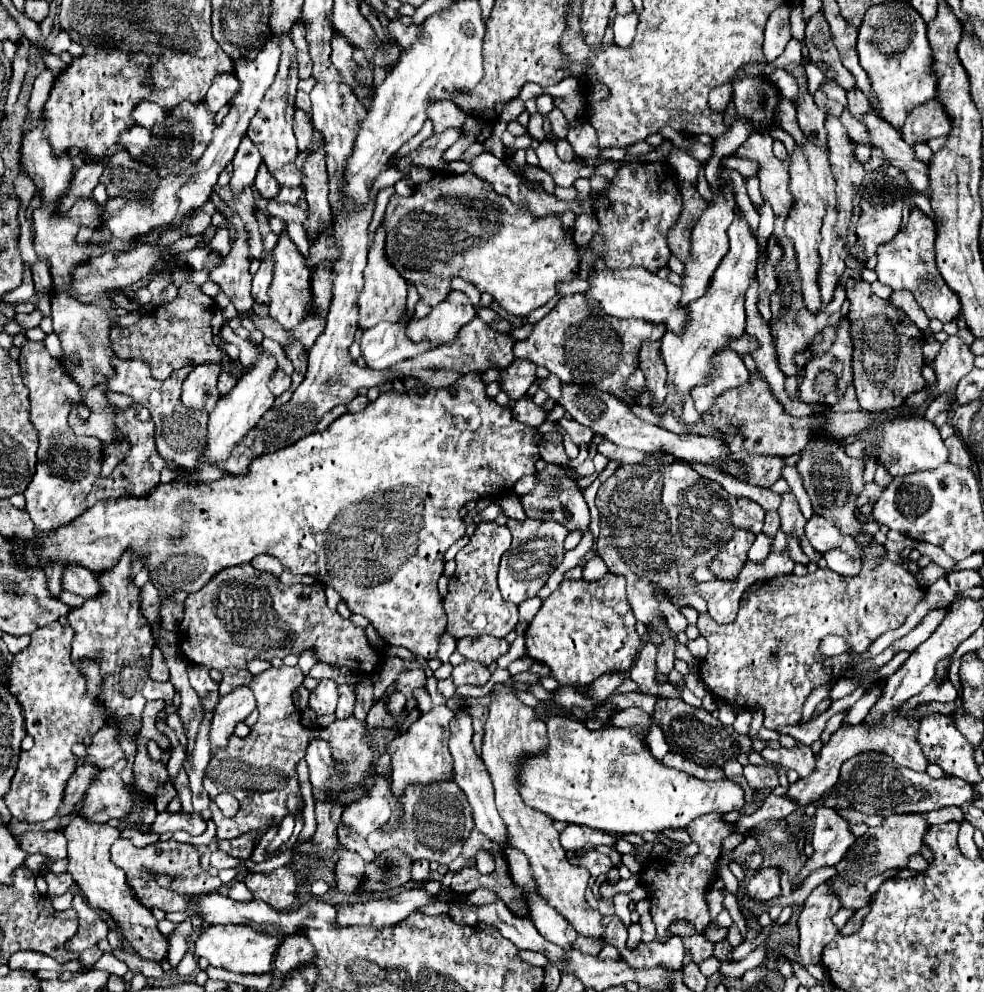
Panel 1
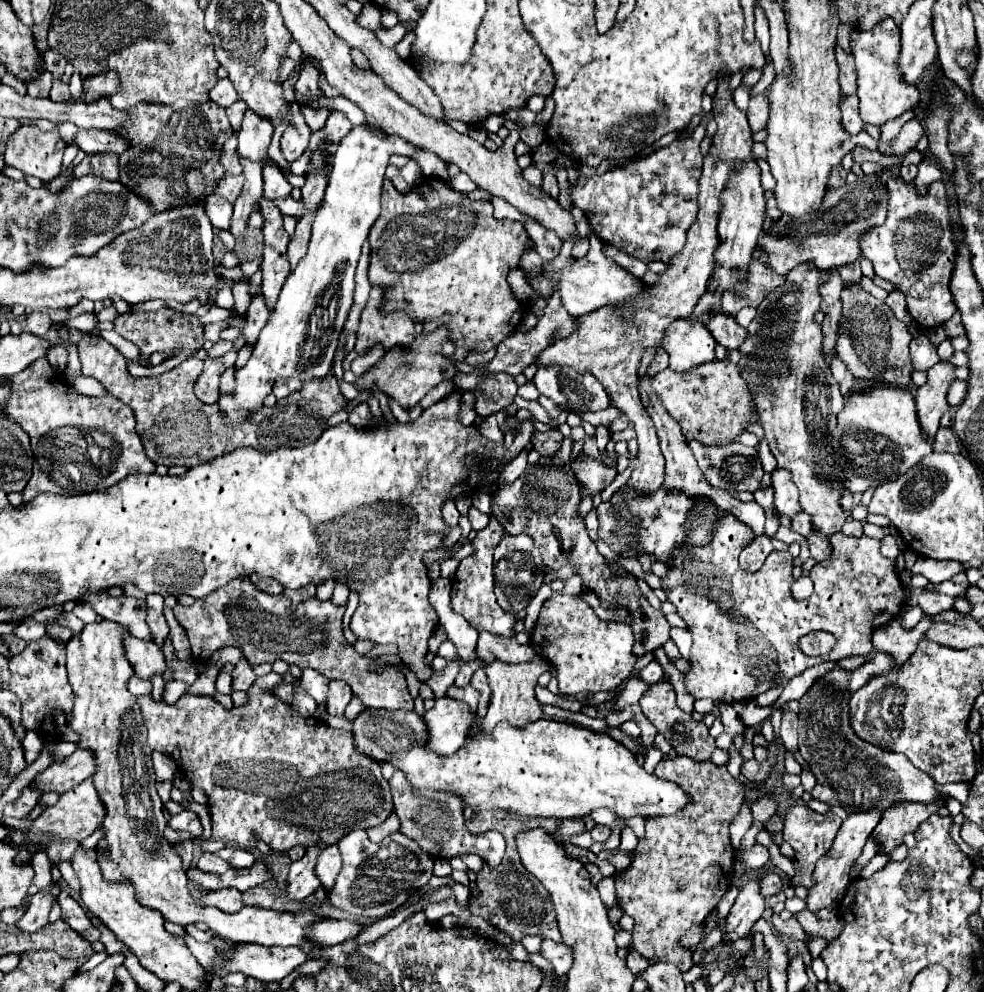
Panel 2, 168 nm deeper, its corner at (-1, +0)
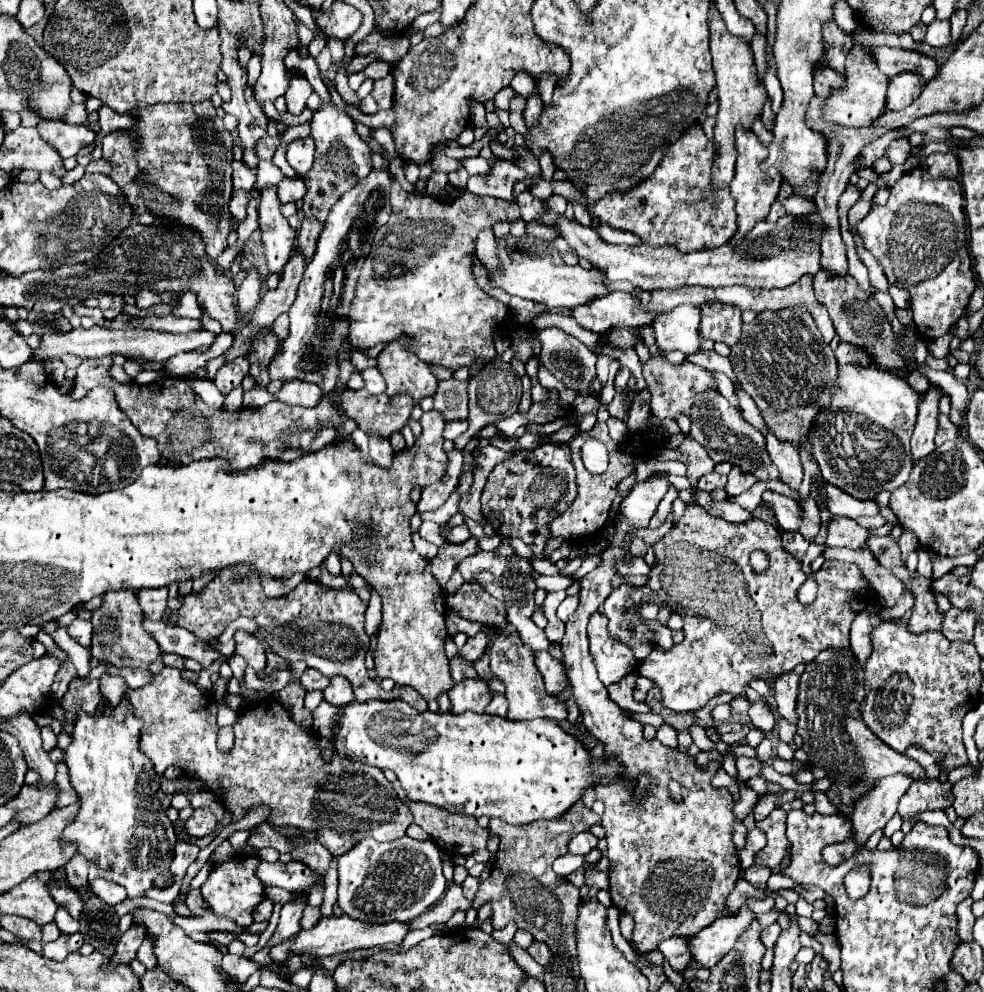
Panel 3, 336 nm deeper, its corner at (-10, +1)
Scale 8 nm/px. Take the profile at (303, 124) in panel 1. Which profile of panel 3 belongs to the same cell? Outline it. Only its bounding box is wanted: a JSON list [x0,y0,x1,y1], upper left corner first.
[286,138,314,178]

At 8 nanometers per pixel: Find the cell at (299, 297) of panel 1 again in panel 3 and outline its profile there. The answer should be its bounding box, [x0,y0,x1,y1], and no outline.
[258,186,296,274]

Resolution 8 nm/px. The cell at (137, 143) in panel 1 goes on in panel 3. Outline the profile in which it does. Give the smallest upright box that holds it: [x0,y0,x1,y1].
[38,120,96,160]

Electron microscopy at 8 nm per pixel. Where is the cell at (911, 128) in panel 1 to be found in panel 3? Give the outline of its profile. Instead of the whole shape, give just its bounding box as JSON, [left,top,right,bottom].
[886,138,910,164]

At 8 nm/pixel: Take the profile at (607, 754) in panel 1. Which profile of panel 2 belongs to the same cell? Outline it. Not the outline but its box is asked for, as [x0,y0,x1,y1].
[353,709,691,821]

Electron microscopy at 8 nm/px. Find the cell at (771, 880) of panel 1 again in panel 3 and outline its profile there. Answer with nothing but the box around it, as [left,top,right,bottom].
[688,906,754,968]

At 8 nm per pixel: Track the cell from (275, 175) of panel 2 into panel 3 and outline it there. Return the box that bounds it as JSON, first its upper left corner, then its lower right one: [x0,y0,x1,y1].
[278,178,306,204]

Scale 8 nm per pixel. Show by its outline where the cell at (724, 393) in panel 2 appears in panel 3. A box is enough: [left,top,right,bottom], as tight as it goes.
[642,356,716,420]

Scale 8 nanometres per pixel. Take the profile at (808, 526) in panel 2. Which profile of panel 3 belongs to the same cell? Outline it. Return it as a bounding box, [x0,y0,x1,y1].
[762,490,802,530]

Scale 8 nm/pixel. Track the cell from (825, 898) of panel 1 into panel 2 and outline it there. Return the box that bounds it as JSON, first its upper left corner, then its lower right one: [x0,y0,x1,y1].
[806,809,881,913]

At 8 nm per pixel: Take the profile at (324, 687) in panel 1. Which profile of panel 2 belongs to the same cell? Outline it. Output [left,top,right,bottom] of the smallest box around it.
[301,669,329,705]

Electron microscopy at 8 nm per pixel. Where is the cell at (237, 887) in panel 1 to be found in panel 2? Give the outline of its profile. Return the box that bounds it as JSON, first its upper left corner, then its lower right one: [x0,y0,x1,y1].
[201,889,245,913]

